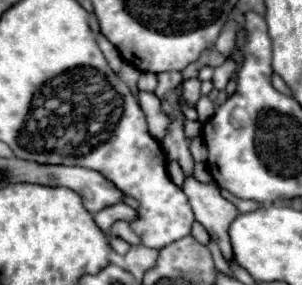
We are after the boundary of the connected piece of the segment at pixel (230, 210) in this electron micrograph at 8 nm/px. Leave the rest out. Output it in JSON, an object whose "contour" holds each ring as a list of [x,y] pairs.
{"contour":[[[186,178],[182,190],[190,200],[196,220],[208,230],[210,238],[218,244],[224,260],[230,262],[234,254],[228,238],[228,228],[240,214],[238,208],[220,194],[220,188],[214,182],[204,184],[196,178]]]}

